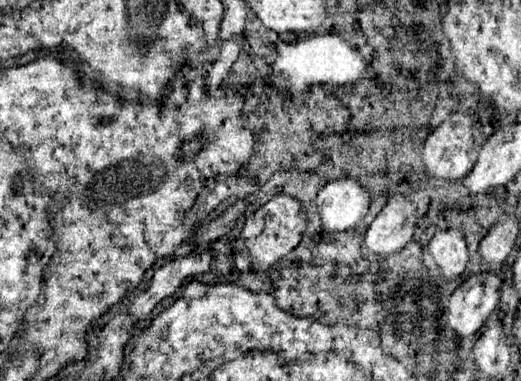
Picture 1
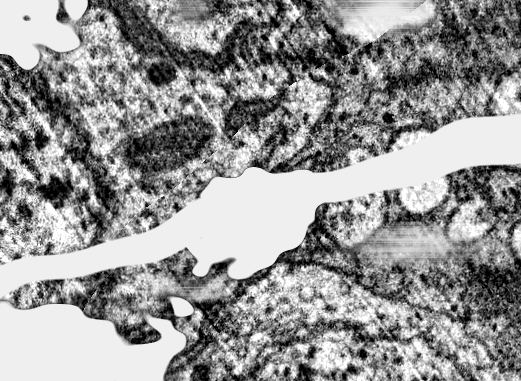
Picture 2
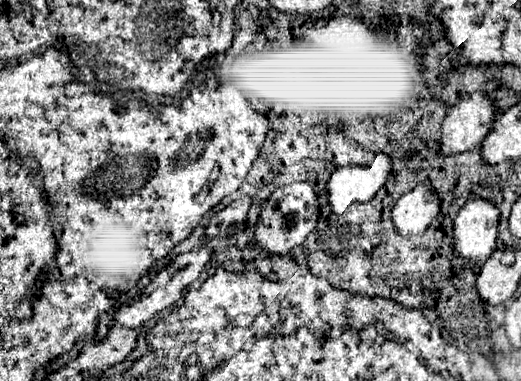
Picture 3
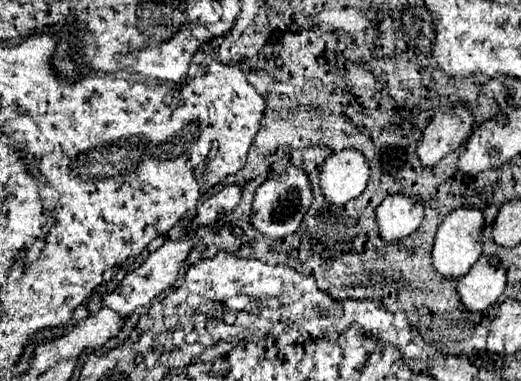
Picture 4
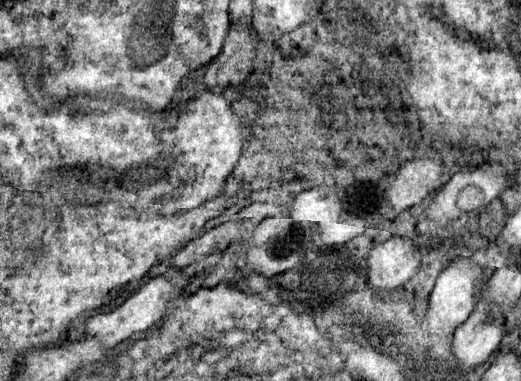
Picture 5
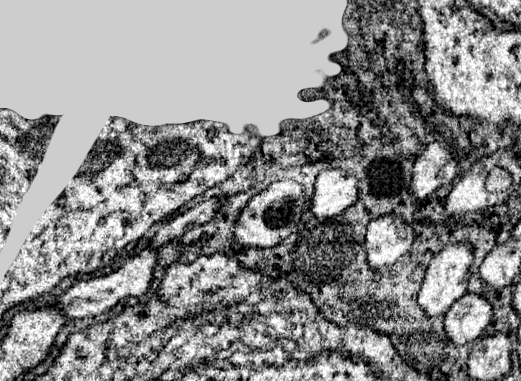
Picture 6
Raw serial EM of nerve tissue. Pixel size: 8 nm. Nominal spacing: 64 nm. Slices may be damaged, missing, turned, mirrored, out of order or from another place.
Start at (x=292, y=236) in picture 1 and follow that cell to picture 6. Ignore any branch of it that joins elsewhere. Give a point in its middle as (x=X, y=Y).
(x=269, y=217)

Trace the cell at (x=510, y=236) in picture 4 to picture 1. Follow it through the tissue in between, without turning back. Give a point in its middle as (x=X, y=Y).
(x=496, y=247)

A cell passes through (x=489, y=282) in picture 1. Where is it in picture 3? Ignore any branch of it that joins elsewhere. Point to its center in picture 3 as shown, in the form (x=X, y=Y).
(x=496, y=284)

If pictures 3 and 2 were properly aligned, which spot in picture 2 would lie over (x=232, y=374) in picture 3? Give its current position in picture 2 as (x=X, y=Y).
(x=273, y=376)

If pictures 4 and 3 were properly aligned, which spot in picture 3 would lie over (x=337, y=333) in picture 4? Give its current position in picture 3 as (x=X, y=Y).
(x=350, y=336)

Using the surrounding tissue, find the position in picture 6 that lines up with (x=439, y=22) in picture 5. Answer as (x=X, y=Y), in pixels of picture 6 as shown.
(x=465, y=0)

